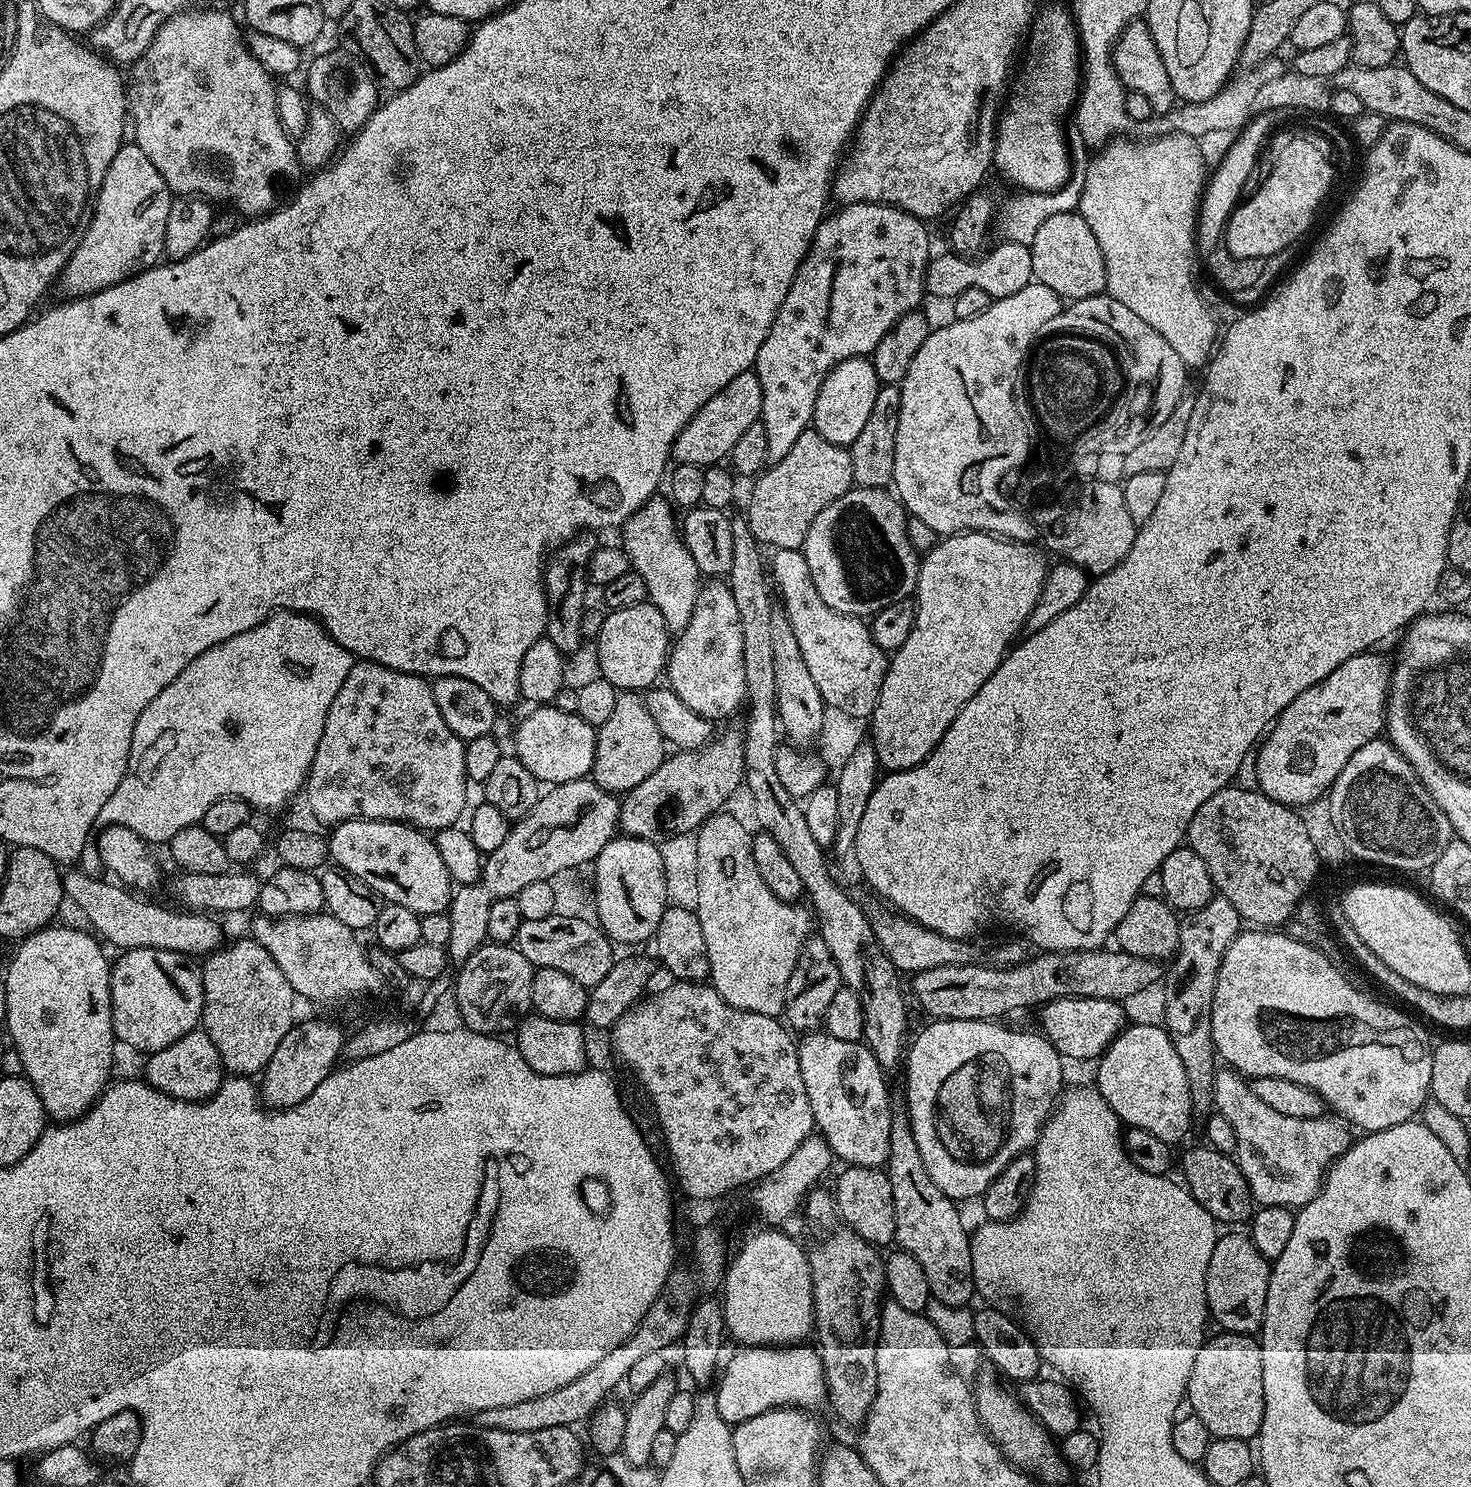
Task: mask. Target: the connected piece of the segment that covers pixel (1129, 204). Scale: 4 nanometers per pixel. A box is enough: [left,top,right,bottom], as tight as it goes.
[1078,132,1218,369]

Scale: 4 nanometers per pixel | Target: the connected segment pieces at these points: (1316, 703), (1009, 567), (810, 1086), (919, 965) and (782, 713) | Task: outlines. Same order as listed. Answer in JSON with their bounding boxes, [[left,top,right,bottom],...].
[[1255,650,1390,806],[870,532,1050,772],[798,1030,894,1168],[873,914,1030,974],[771,610,824,746]]

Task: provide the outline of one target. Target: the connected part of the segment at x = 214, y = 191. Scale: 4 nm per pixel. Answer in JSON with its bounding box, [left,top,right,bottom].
[126,6,302,218]

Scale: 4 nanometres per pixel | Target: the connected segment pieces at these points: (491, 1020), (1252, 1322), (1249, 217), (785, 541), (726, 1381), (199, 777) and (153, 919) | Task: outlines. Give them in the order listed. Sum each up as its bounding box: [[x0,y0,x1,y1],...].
[[454,944,533,1036],[1206,1230,1272,1334],[1222,131,1332,261],[746,430,852,549],[714,1342,828,1426],[99,610,354,846],[63,870,221,958]]

